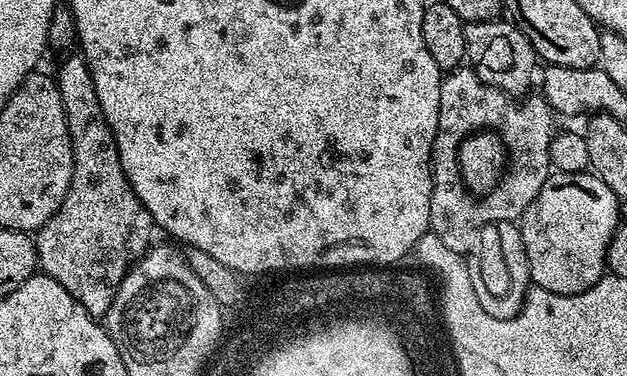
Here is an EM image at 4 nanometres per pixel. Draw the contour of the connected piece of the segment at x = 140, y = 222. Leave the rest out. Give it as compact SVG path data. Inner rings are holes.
M74 52L61 62L61 71L56 71L57 87L65 105L65 119L69 125L69 137L73 139L73 175L63 204L36 231L37 264L40 273L54 278L87 313L98 320L104 319L117 295L117 289L125 279L134 261L149 249L154 241L155 223L151 212L135 196L131 184L121 167L119 152L113 142L113 133L103 116L99 96L95 93L95 80L91 80L89 65L80 53Z

